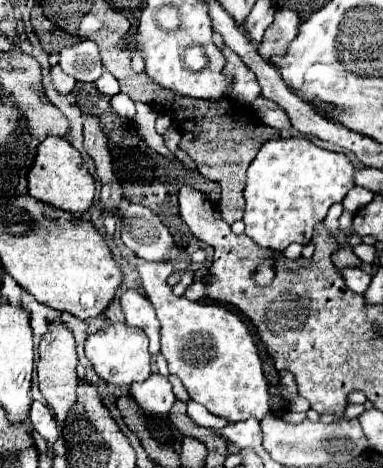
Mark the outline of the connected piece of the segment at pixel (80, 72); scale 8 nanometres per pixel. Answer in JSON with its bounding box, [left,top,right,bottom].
[59,40,103,82]

